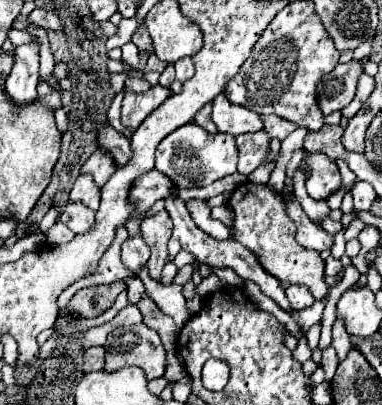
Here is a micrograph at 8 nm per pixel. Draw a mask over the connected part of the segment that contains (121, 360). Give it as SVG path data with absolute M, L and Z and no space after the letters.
M145 324L115 328L109 334L103 348L105 348L105 372L115 372L115 370L125 368L125 366L139 366L145 370L147 380L159 378L165 372L165 350L163 350L161 338L155 330L147 328Z

